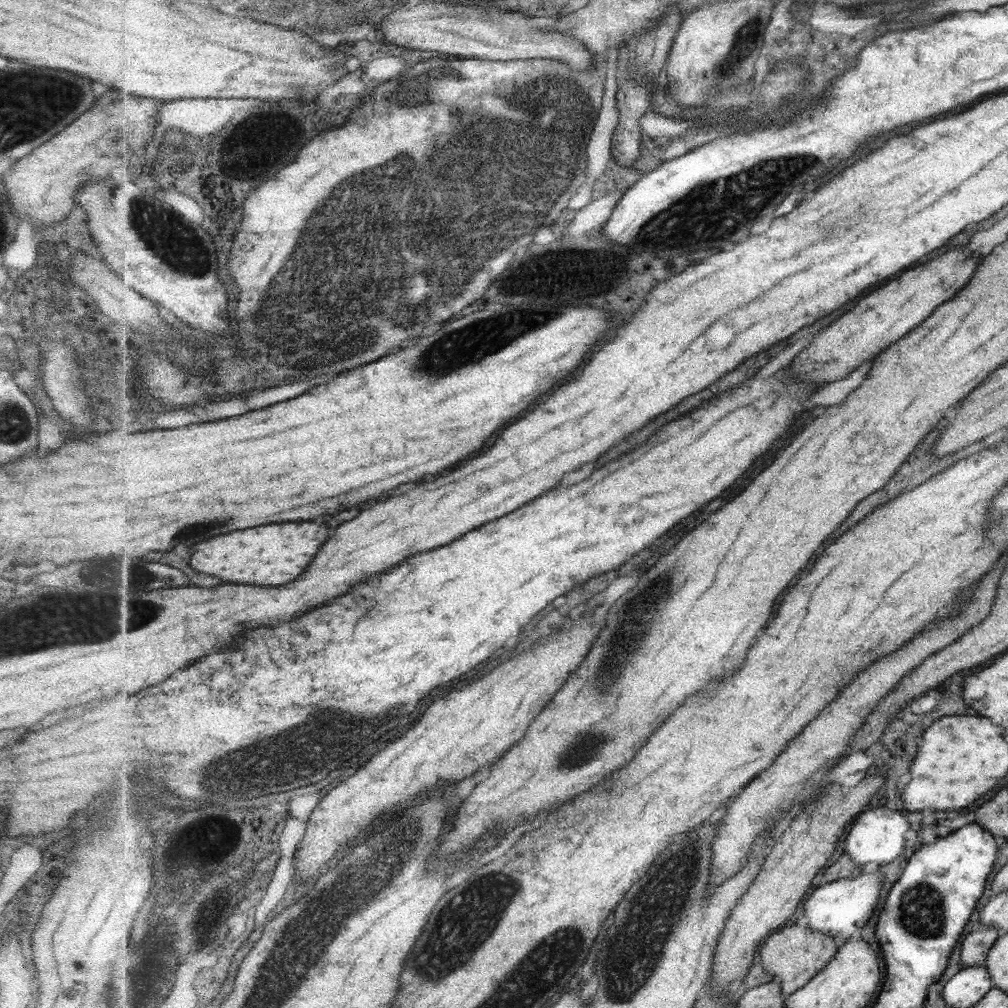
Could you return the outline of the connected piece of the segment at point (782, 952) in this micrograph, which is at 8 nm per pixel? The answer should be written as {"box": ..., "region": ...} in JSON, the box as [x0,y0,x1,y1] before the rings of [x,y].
{"box":[760,921,840,996],"region":[[[799,921],[768,937],[760,949],[760,962],[767,973],[781,978],[781,988],[788,996],[807,986],[819,971],[823,971],[837,955],[840,946],[835,937],[814,932],[809,924]]]}

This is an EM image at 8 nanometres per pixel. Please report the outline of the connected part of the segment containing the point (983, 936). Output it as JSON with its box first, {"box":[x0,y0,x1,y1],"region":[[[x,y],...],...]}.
{"box":[960,926,1002,968],"region":[[[981,926],[970,932],[962,941],[960,962],[963,968],[985,965],[991,947],[1002,936],[1002,932],[993,926]]]}

